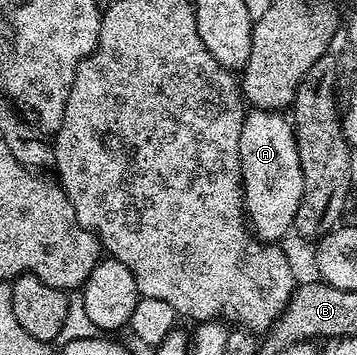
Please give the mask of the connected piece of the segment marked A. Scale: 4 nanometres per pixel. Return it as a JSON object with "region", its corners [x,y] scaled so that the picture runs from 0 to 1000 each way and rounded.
{"region":[[[703,307],[683,321],[669,451],[681,501],[681,577],[697,637],[739,679],[782,679],[826,637],[832,577],[843,577],[849,490],[832,431],[826,363],[812,332],[782,313]]]}

